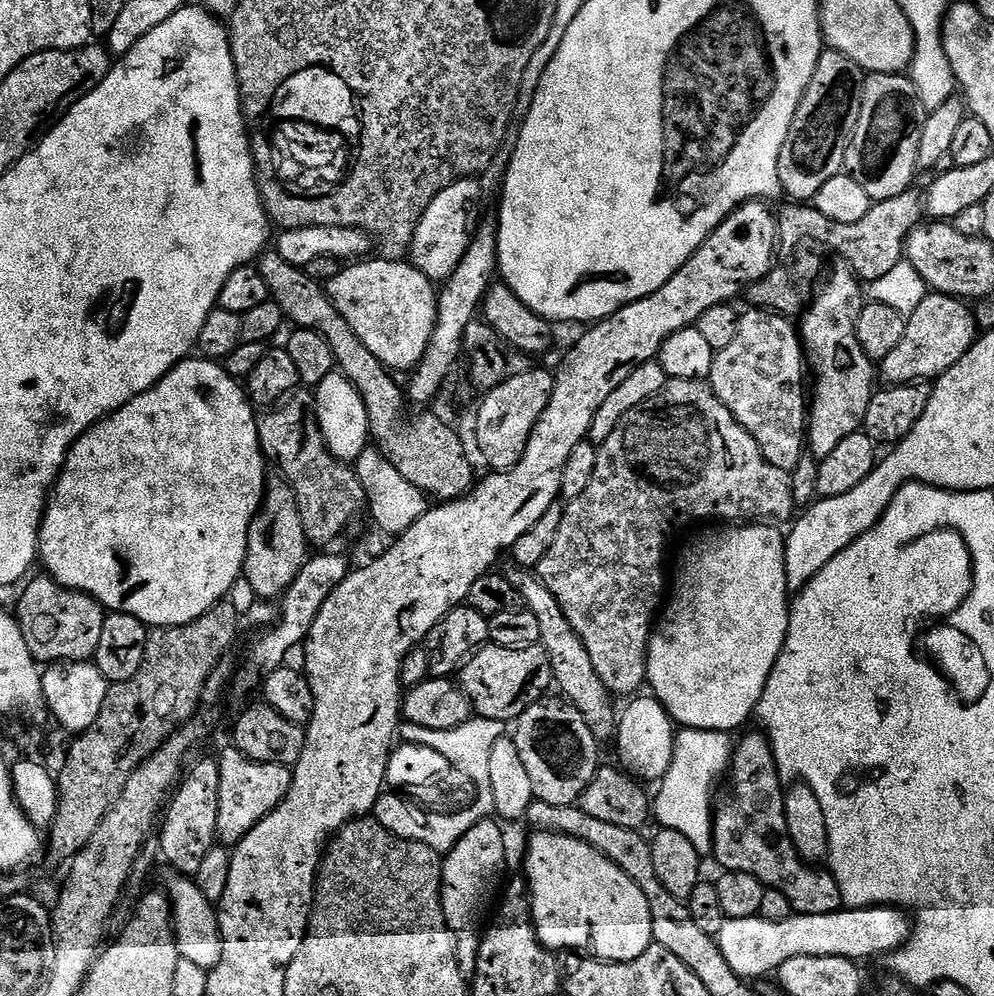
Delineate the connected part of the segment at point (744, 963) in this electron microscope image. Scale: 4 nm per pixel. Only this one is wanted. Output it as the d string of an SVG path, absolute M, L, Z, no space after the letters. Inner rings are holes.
M873 906L870 908L845 907L839 912L830 914L810 914L801 916L794 914L782 922L770 922L759 916L750 918L738 918L737 920L725 919L718 937L722 958L741 978L753 978L752 976L764 976L767 972L775 973L782 966L782 962L790 962L790 958L846 958L863 962L871 956L884 956L895 953L908 943L914 924L907 911L891 906Z

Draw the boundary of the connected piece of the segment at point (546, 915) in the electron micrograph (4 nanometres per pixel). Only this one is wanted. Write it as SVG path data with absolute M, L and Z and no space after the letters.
M536 830L531 833L532 841L528 844L528 857L524 860L524 868L528 871L526 875L526 883L532 901L532 925L536 928L540 941L544 943L544 947L549 950L585 950L589 948L591 955L597 960L607 960L614 964L622 962L630 962L634 958L638 958L642 954L646 954L646 950L654 943L654 914L647 904L646 894L633 882L626 873L623 872L610 858L600 853L594 845L582 842L574 836L567 836L565 832L546 832Z

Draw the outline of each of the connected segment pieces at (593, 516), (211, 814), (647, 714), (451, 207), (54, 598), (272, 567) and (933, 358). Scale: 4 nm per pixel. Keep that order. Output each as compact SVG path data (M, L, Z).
M669 379L661 392L654 392L642 406L628 409L626 415L620 418L618 426L610 434L610 438L602 441L598 448L598 462L594 466L594 478L590 478L590 486L578 498L567 501L562 518L562 526L558 526L558 538L554 538L554 546L550 546L546 558L542 558L538 569L540 581L558 598L558 606L562 606L562 614L574 626L578 638L582 638L582 646L586 646L586 654L590 654L590 662L594 662L594 670L598 670L598 678L607 686L608 691L617 697L631 697L645 687L648 679L648 641L652 639L654 621L662 608L666 596L666 576L664 580L664 551L668 548L671 538L671 528L680 528L684 524L683 516L693 516L696 520L708 520L717 516L720 522L772 522L776 520L793 519L792 512L797 511L794 494L791 493L791 478L789 473L774 466L754 442L754 438L726 410L726 406L712 393L711 387L702 380Z
M215 759L200 760L192 769L190 768L179 781L163 813L162 827L159 832L161 831L160 848L164 851L165 858L176 867L177 873L192 878L195 877L198 866L202 866L202 858L206 858L206 854L218 840L216 827L218 826L220 765Z
M640 694L629 699L628 709L625 712L623 709L619 713L614 747L620 755L618 764L623 771L635 776L641 782L649 782L648 780L659 782L670 770L678 728L655 695L644 695Z
M465 178L455 180L446 190L442 190L426 206L426 214L416 227L416 233L412 235L410 245L410 263L413 268L417 268L426 278L433 282L443 282L449 280L458 266L462 262L462 254L472 241L474 223L472 219L476 216L476 207L480 204L482 193L480 181L476 178Z
M47 574L39 575L33 575L23 585L24 593L14 607L15 618L20 624L22 638L26 638L26 646L30 646L30 654L44 666L64 664L68 660L92 660L102 639L106 609L93 596L73 592Z
M283 478L269 479L264 490L264 501L255 518L250 522L246 562L242 578L254 586L254 594L261 601L283 597L294 578L302 570L310 555L310 545L302 530L302 514L298 514L298 502L294 490Z
M929 291L927 296L922 298L918 308L907 316L908 325L906 326L906 334L902 338L902 342L898 342L898 346L891 354L886 354L884 360L879 361L878 376L880 376L885 385L894 384L914 384L917 382L932 382L937 378L946 375L956 363L964 357L972 349L973 344L978 339L978 329L976 326L976 318L973 309L961 297L948 296L945 292Z

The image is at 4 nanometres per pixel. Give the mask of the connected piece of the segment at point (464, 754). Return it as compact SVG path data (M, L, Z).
M473 718L454 730L426 730L422 726L405 723L399 729L399 738L422 740L427 744L436 745L436 748L439 748L441 752L444 752L446 757L449 757L454 762L457 771L478 783L480 790L479 804L476 804L476 808L472 809L472 811L465 812L461 816L424 819L420 814L408 810L398 817L396 816L398 815L397 812L402 810L399 801L392 795L381 794L374 809L374 818L383 828L390 830L396 836L401 836L403 840L413 840L414 842L429 844L436 852L447 854L460 841L462 834L466 834L466 830L473 828L478 821L485 820L493 815L494 794L490 790L488 755L494 746L494 742L498 742L498 738L502 738L505 734L506 724L503 720L481 720L479 718Z

